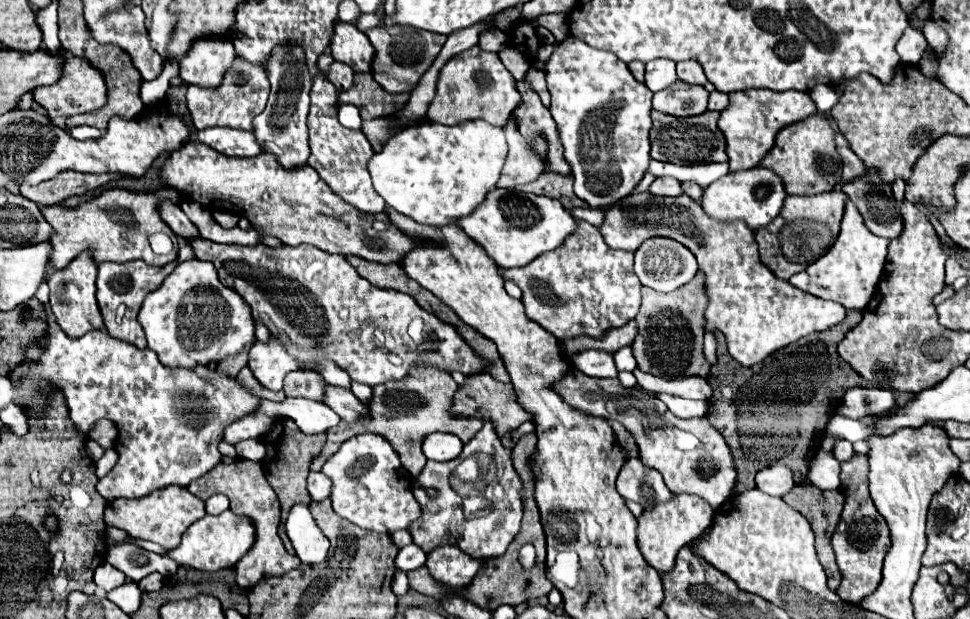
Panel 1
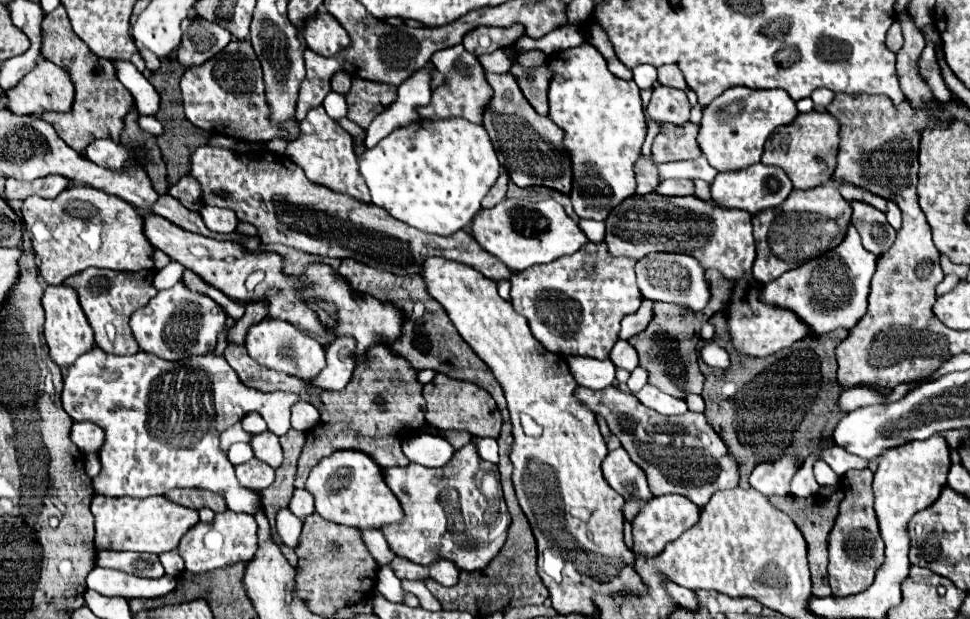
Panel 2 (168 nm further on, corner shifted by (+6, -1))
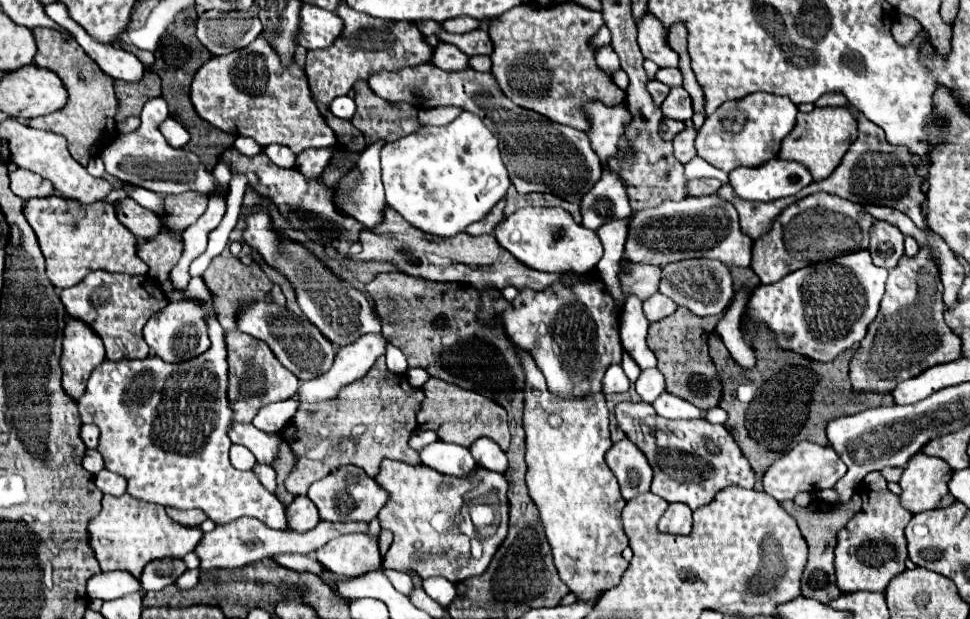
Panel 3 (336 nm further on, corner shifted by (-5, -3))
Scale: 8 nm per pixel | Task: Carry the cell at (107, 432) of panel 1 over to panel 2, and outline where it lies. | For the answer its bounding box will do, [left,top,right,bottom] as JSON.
[71,422,103,454]

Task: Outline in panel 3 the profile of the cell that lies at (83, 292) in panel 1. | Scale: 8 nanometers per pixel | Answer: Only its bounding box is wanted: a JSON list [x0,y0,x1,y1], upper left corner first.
[62,316,104,400]

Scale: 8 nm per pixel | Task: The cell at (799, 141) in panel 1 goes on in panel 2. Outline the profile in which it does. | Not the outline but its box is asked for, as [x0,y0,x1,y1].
[761,110,839,190]

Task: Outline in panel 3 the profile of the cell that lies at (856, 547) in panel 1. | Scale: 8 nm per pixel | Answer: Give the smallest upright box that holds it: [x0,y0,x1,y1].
[836,472,912,594]

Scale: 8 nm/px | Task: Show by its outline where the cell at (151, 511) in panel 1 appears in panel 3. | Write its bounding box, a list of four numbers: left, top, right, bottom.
[88,494,202,578]

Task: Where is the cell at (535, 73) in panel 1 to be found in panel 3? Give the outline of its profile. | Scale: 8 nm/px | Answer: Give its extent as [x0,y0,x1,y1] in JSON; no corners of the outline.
[488,2,626,130]

